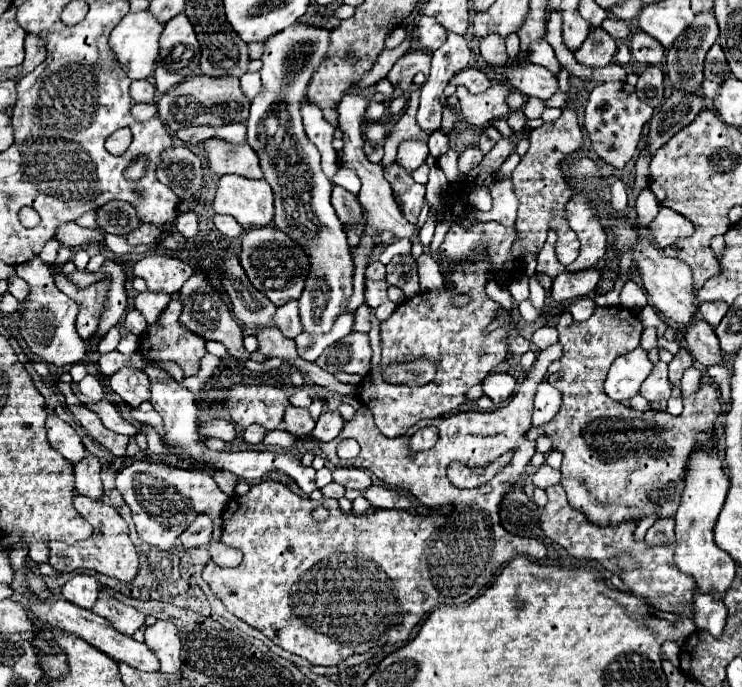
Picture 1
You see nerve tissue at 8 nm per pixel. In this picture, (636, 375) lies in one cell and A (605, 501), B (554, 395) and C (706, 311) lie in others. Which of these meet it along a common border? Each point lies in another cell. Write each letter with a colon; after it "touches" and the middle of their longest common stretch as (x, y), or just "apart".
A: touches (608, 372)
B: apart
C: apart

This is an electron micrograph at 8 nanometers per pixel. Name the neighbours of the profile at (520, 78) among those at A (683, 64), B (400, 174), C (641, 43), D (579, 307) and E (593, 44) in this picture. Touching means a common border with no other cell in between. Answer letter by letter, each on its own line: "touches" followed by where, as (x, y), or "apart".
A: apart
B: apart
C: apart
D: apart
E: apart

